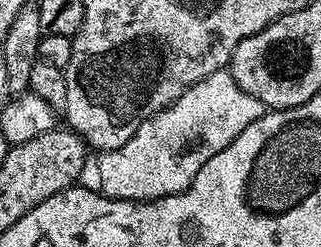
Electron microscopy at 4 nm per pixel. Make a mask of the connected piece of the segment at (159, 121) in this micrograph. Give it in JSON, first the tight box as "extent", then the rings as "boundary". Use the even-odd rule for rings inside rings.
{"extent":[96,69,267,203],"boundary":[[[226,69],[211,73],[203,81],[191,85],[191,89],[184,91],[158,115],[141,123],[135,137],[131,137],[127,145],[117,151],[107,151],[96,156],[103,180],[100,192],[108,199],[130,199],[136,203],[177,195],[189,188],[191,181],[195,181],[195,173],[199,173],[199,169],[203,169],[203,165],[207,165],[207,161],[211,161],[215,153],[227,149],[227,145],[231,145],[231,141],[235,141],[235,137],[239,137],[239,133],[247,129],[247,125],[259,121],[266,113],[267,109],[263,101],[259,101],[259,97],[251,97],[251,93],[243,93],[243,89],[239,89],[232,71]]]}

